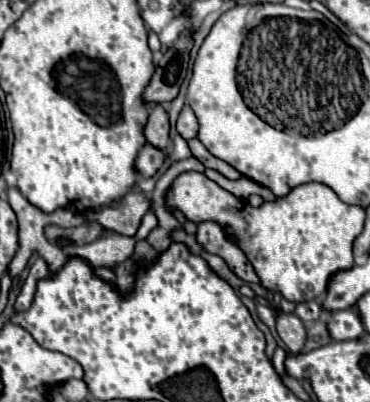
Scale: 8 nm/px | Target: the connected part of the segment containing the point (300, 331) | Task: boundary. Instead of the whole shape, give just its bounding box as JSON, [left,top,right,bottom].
[277,312,307,354]

